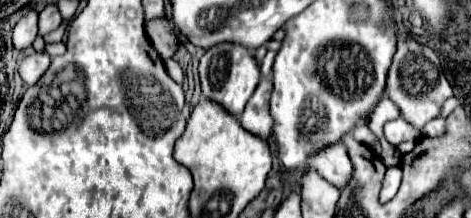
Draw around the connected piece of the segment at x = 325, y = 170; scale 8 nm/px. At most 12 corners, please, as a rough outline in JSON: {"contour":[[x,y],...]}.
{"contour":[[341,142],[313,154],[309,162],[327,182],[345,190],[353,162]]}

